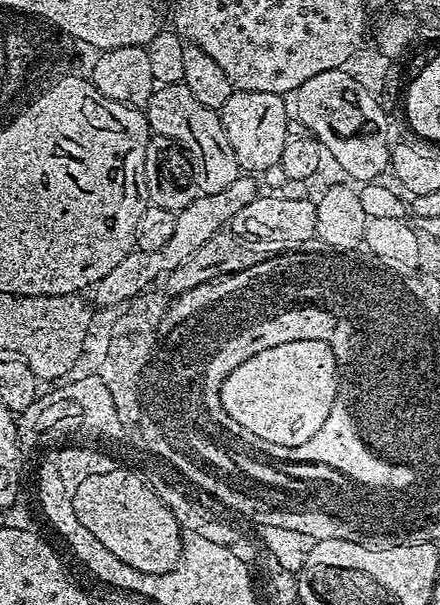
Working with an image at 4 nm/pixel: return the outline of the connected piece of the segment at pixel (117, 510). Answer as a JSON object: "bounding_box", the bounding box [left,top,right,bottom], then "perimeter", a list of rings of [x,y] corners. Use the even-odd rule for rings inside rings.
{"bounding_box":[72,468,182,572],"perimeter":[[[131,468],[128,474],[105,474],[105,478],[80,479],[72,491],[75,512],[83,520],[91,536],[115,552],[123,564],[131,564],[139,572],[166,570],[178,558],[178,531],[182,528],[164,500],[148,481]]]}

